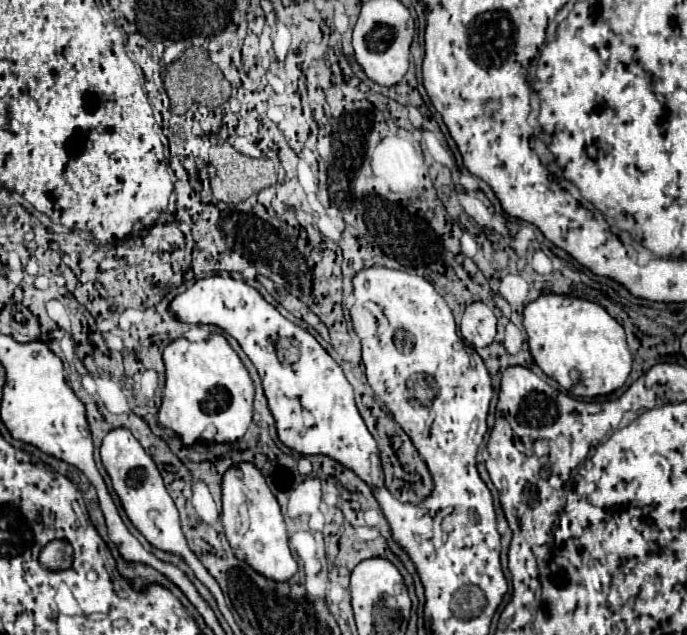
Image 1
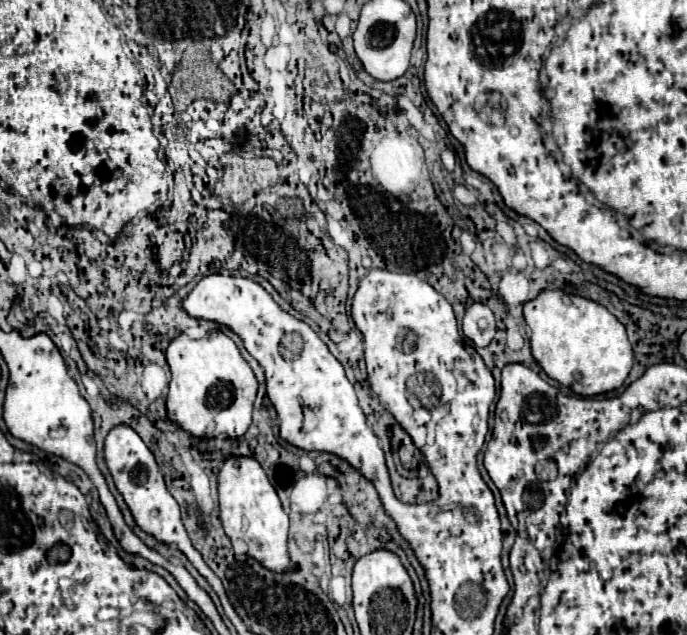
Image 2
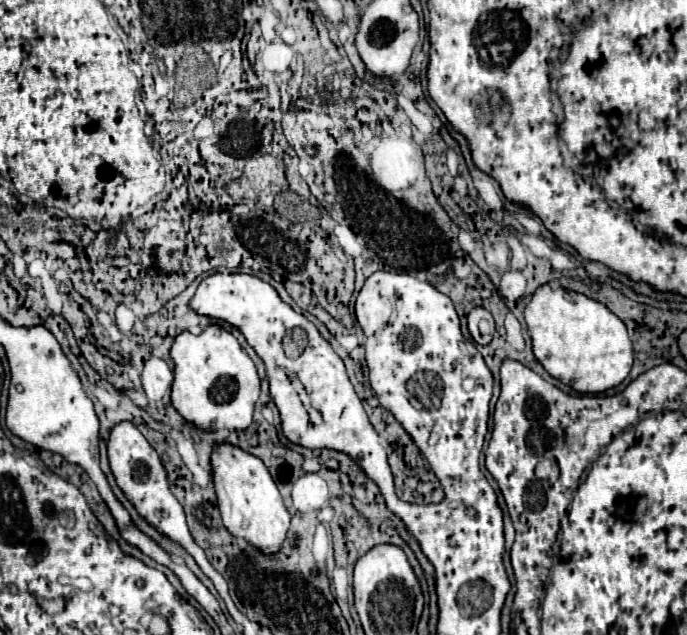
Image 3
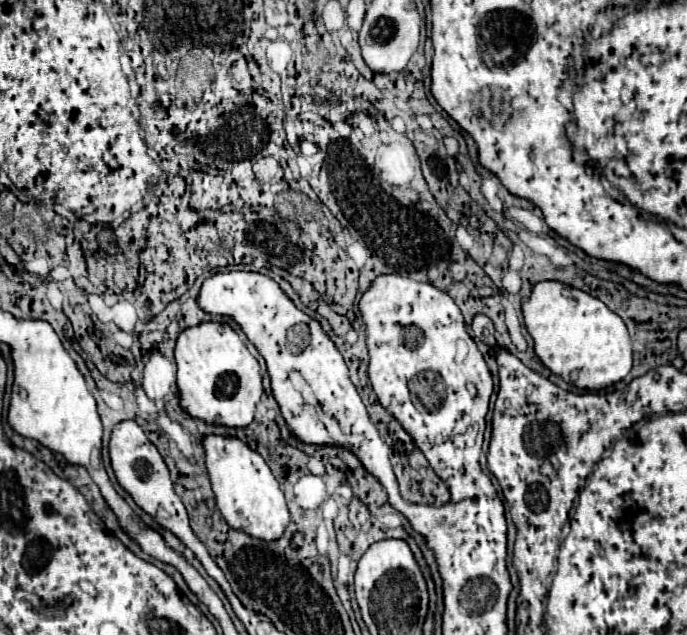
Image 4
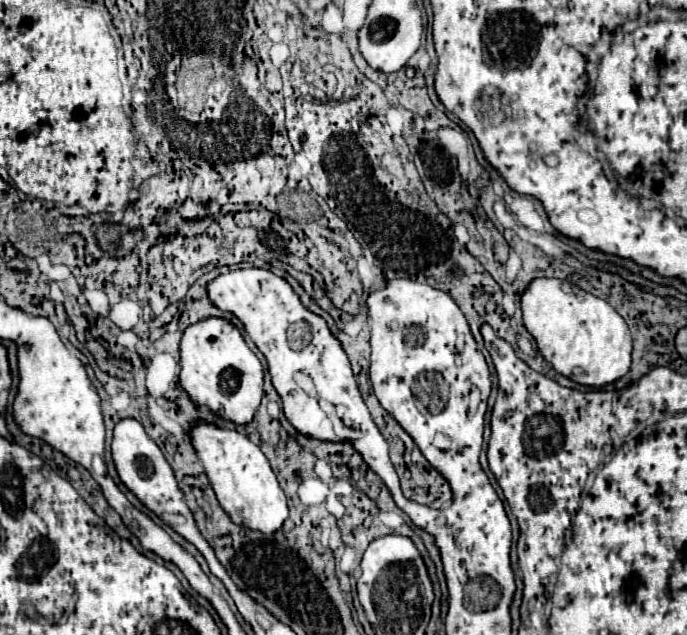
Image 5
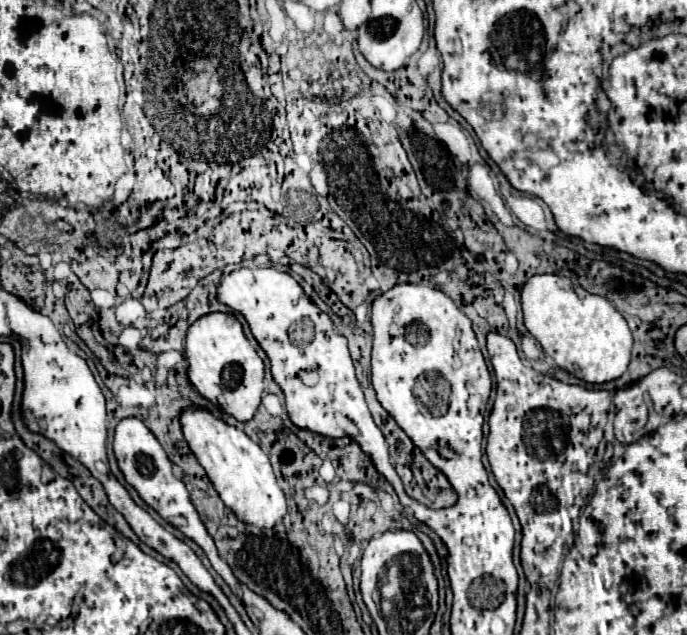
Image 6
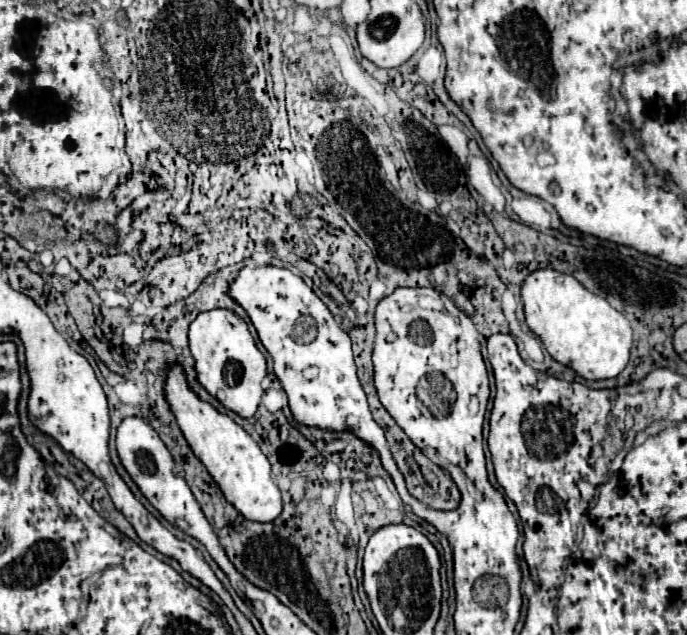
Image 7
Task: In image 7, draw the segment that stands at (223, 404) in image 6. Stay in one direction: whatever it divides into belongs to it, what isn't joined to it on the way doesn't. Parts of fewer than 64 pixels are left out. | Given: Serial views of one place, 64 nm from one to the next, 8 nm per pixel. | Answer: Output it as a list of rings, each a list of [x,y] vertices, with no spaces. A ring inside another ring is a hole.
[[[216,308],[202,312],[190,324],[190,352],[196,360],[200,384],[228,410],[242,418],[252,418],[264,394],[262,380],[266,378],[266,358],[256,348],[248,324],[232,310]]]

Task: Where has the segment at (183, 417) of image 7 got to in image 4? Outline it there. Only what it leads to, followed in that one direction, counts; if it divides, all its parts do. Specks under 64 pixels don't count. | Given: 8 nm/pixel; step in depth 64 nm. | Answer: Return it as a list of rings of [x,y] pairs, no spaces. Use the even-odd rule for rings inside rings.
[[[208,434],[202,438],[202,446],[206,454],[206,468],[212,482],[212,490],[216,494],[216,504],[226,522],[232,528],[242,530],[254,538],[280,538],[290,522],[290,512],[280,484],[270,472],[264,458],[236,436]]]

